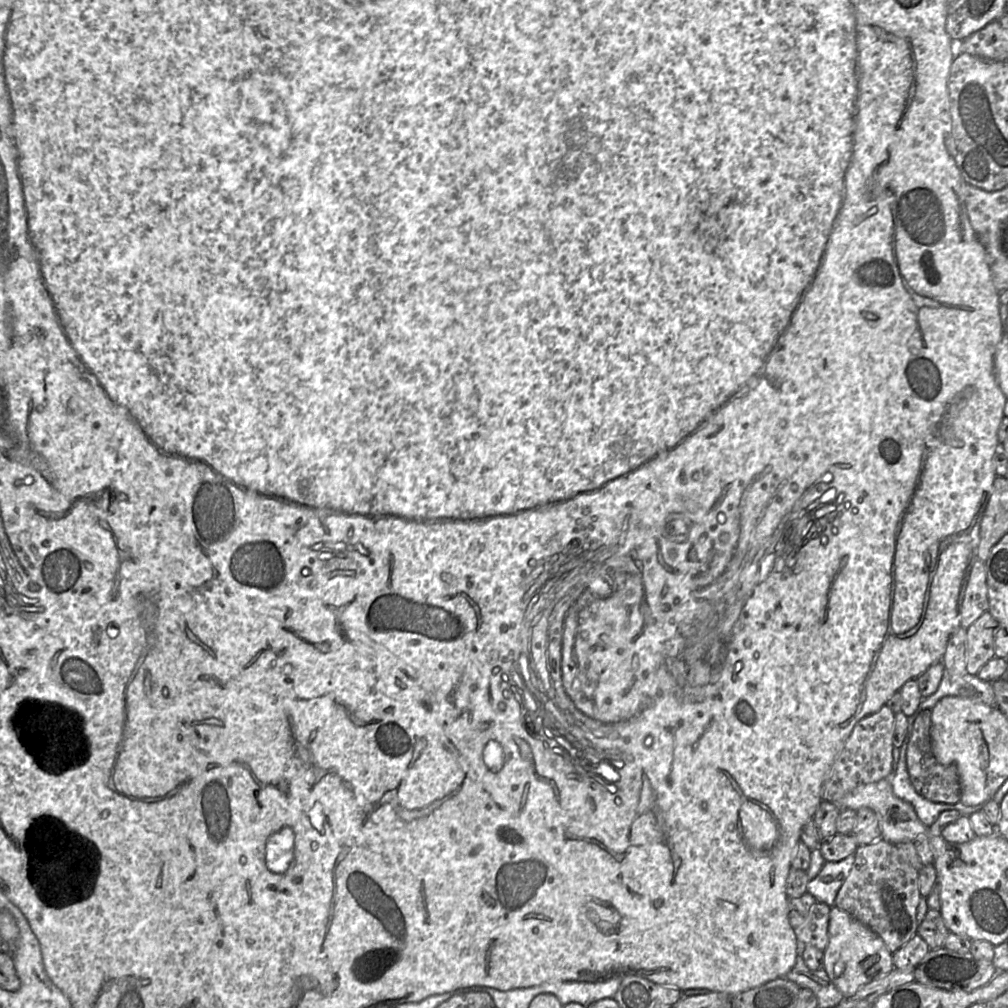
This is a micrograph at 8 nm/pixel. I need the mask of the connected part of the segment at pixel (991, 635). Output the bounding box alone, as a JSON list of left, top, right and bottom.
[967,612,997,675]

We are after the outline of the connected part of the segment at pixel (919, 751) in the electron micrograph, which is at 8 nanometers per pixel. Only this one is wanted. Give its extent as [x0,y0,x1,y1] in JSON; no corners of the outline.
[907,709,961,804]

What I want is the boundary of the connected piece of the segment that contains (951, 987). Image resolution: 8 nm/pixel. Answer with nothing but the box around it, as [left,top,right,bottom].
[915,947,999,992]

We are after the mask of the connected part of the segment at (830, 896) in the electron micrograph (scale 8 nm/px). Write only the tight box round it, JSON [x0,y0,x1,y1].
[807,854,854,906]

